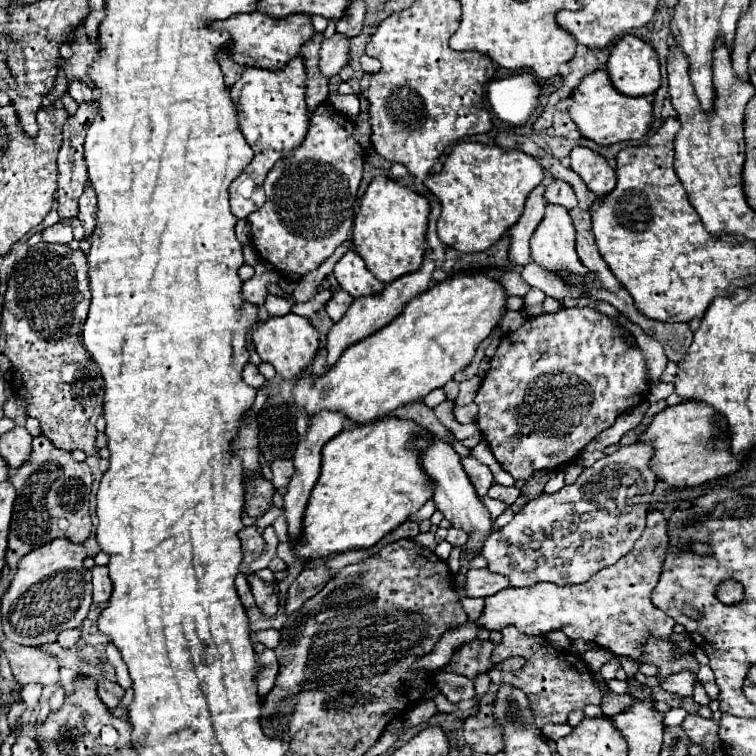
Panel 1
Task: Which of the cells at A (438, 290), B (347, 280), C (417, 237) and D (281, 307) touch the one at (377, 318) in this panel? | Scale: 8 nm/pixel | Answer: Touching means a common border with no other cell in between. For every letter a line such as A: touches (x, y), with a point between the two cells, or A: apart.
A: touches (381, 327)
B: touches (371, 295)
C: touches (409, 273)
D: apart

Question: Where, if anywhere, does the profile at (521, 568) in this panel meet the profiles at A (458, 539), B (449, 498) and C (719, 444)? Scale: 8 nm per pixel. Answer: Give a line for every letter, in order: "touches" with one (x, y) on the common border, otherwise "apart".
A: apart
B: touches (485, 538)
C: touches (651, 459)

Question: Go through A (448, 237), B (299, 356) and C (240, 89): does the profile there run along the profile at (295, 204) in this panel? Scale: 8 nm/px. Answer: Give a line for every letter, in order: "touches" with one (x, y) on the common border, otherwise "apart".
A: apart
B: apart
C: touches (263, 187)

